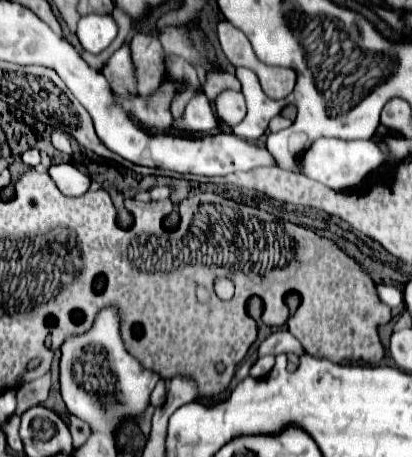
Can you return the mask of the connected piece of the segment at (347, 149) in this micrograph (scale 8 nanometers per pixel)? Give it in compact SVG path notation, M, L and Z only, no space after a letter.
M318 139L314 141L312 149L304 155L304 175L334 189L334 191L348 191L362 183L362 179L378 169L384 163L384 155L380 145L374 139L368 141L344 141L344 139Z

